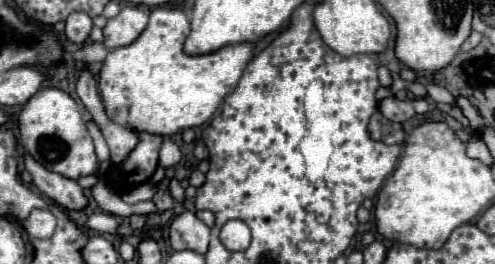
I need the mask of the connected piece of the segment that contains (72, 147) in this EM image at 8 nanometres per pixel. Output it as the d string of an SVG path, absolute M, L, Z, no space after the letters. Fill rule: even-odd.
M43 87L25 103L17 119L23 149L27 149L27 153L35 157L35 161L39 161L45 169L69 179L91 175L99 165L91 145L91 135L79 111L79 103L61 89Z

